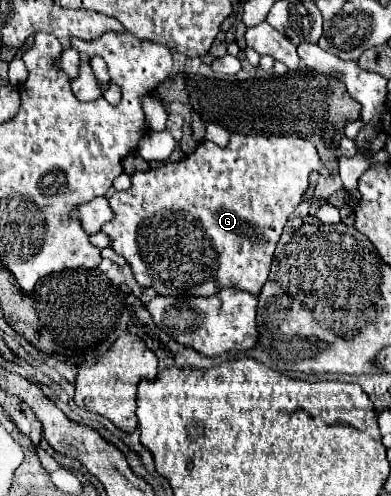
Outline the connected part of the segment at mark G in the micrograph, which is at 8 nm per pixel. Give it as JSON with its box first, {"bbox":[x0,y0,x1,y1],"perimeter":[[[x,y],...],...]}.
{"bbox":[103,133,323,297],"perimeter":[[[233,133],[229,139],[227,147],[219,147],[211,141],[201,141],[197,149],[187,155],[185,159],[177,163],[165,163],[157,169],[149,171],[137,171],[131,175],[131,187],[127,191],[117,191],[113,197],[109,197],[109,205],[115,211],[115,219],[107,225],[103,225],[103,233],[111,237],[111,247],[127,259],[127,263],[133,269],[133,275],[141,287],[151,287],[159,295],[171,295],[171,297],[189,297],[189,295],[213,295],[221,287],[239,287],[243,291],[249,291],[253,295],[259,295],[263,283],[267,281],[271,259],[275,245],[283,233],[283,227],[289,219],[289,215],[295,211],[295,207],[301,203],[303,193],[309,185],[309,173],[311,171],[321,171],[323,165],[319,161],[317,149],[311,141],[299,139],[295,135],[283,135],[283,137],[261,137],[261,135],[243,135],[243,133]]]}

